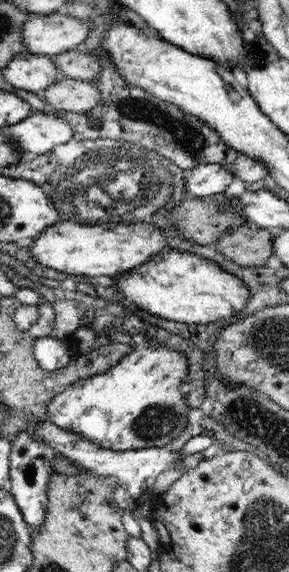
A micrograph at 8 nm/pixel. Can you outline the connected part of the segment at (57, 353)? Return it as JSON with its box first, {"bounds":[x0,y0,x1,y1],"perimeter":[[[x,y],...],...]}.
{"bounds":[34,337,76,372],"perimeter":[[[56,337],[36,339],[34,348],[36,360],[44,370],[63,372],[70,359],[76,357],[76,349],[72,342],[56,340]]]}

